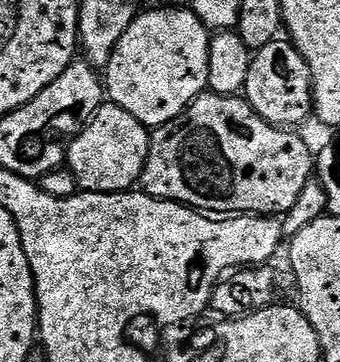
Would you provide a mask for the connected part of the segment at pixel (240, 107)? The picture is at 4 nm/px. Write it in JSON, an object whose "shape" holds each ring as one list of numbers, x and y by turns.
{"shape":[[230,30,215,32,209,38,208,44,210,45,208,91,211,93,199,95,181,115,174,117,174,121,157,127,151,132,148,141,148,156,146,157,144,172,140,174,139,186,145,195,153,195,156,199,169,199,171,203,182,203,185,207,193,207,194,210,201,213,215,213,220,217,231,217,233,215,271,215,273,217,283,217,287,215,290,209,294,209,294,201,298,201,298,193,302,193,302,189,306,189,308,182,314,178,314,151,308,148,308,143,302,136,296,135,300,133,268,123,250,106,247,99,240,96,246,85,246,77,250,73,253,57,253,52,248,50,246,41,242,41,242,37,236,34,235,30]]}

